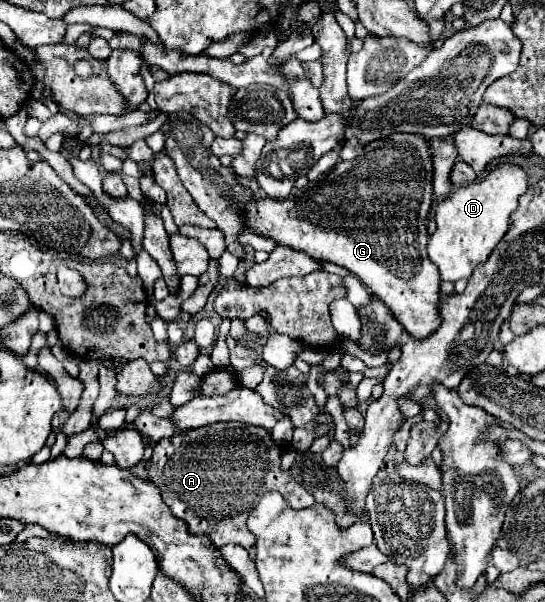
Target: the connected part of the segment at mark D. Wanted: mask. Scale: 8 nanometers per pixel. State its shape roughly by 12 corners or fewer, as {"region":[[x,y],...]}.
{"region":[[495,166],[437,204],[427,252],[469,278],[509,228],[529,174]]}

